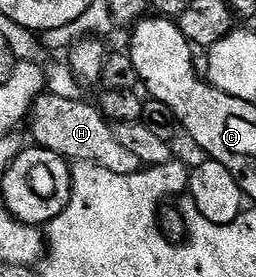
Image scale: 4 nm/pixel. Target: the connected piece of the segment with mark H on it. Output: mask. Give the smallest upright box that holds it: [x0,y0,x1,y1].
[29,91,141,177]

